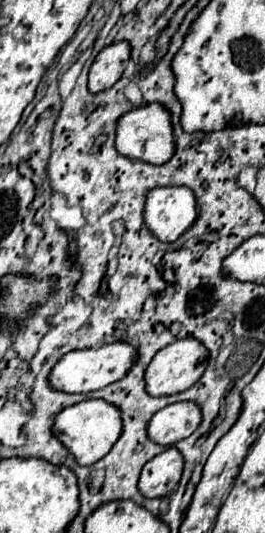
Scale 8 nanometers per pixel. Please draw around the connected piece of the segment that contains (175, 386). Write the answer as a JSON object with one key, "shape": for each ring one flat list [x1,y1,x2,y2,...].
{"shape":[[192,337,178,339,174,343,170,343,166,349,158,351,154,361,148,365,146,391,154,397,182,393,182,391,190,389,202,377,202,373,206,371,206,361,208,361,208,349,198,339,192,339]]}

